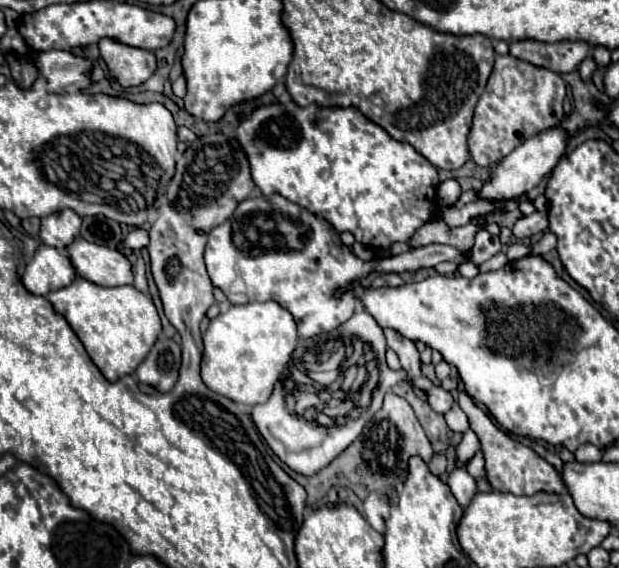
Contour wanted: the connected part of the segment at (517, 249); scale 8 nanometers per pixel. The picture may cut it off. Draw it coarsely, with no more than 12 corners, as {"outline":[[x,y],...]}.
{"outline":[[521,242],[507,246],[507,258],[519,260],[531,254],[531,246]]}

